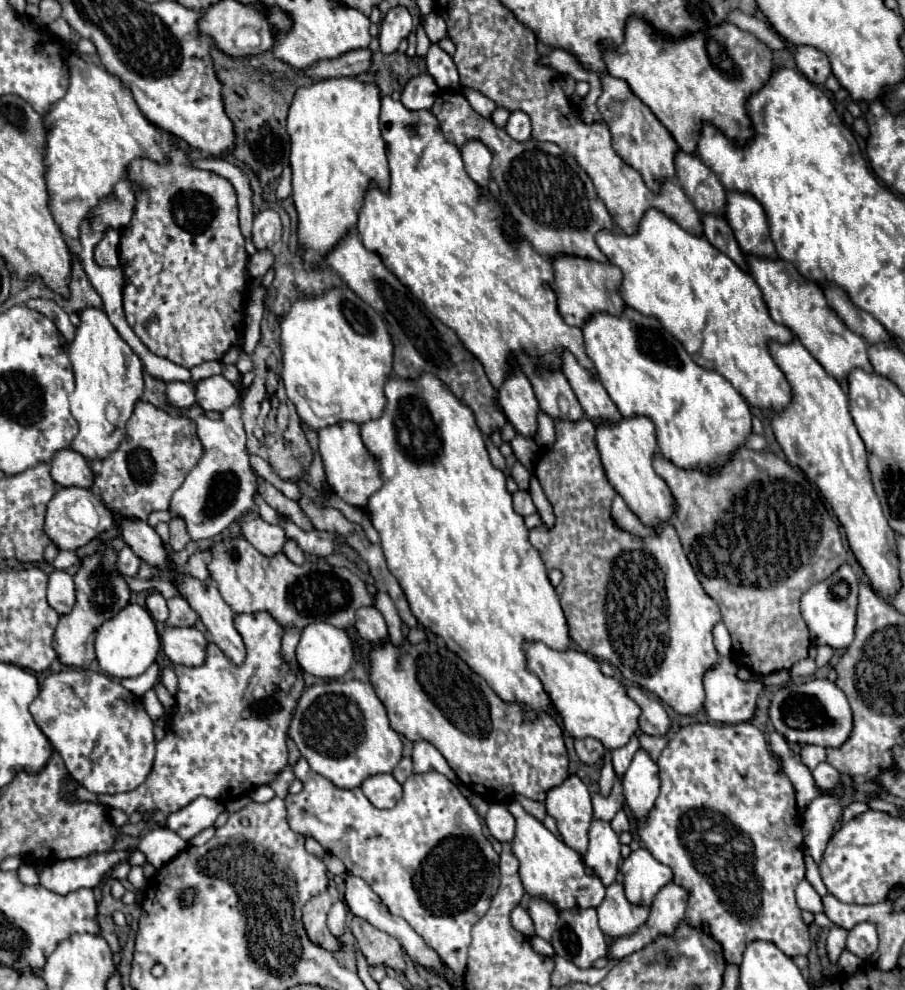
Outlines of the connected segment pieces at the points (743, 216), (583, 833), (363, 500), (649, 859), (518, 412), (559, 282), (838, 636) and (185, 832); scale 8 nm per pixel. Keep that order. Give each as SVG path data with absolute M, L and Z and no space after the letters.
M730 191L726 203L726 221L732 227L740 249L746 255L778 259L774 243L770 239L764 209L752 195Z
M568 775L562 785L548 789L546 813L556 819L564 843L584 855L588 847L588 827L592 823L592 805L586 785L576 775Z
M346 421L320 429L318 439L320 439L318 447L326 471L326 483L346 503L364 509L370 495L374 495L374 491L382 487L382 477L378 475L378 459L374 459L374 455L370 455L370 451L366 451L366 445L362 443L360 425Z
M636 849L624 859L620 873L624 875L624 891L626 899L634 905L650 907L654 895L660 887L672 881L670 867L662 865L652 857L648 849Z
M516 367L514 373L506 377L500 391L500 405L504 415L514 425L514 429L524 437L534 437L538 431L538 399L534 399L534 389L522 371Z
M556 257L552 259L552 267L556 271L554 291L558 295L558 311L568 325L582 327L582 323L586 323L586 319L594 315L594 311L622 315L622 307L626 307L626 303L622 295L618 295L618 279L622 279L622 271L618 271L618 267L580 257Z
M842 565L828 579L812 585L800 599L800 611L814 637L814 645L830 645L834 649L848 647L854 639L856 605L858 605L858 579L850 569L850 565Z
M198 797L186 807L170 813L166 825L168 829L172 829L174 833L178 833L182 839L188 841L196 833L212 827L222 811L224 811L222 803L208 797Z

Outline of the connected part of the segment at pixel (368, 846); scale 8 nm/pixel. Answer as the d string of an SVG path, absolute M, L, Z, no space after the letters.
M422 773L410 775L402 787L404 795L396 807L382 811L374 809L360 787L340 789L326 777L312 775L298 795L288 795L284 799L288 825L302 837L314 837L326 851L330 849L332 855L342 859L346 871L366 879L392 915L404 917L410 927L440 955L448 969L462 973L466 969L470 929L486 915L498 889L500 857L486 839L478 813L450 779L438 773Z

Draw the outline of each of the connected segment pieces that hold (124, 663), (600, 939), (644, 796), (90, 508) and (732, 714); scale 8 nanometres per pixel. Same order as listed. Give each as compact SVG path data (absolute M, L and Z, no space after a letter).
M128 603L118 615L102 623L102 627L96 633L96 659L102 671L106 675L124 679L124 677L138 677L142 675L156 659L160 651L160 637L156 631L156 625L146 611L146 607L138 603Z
M568 909L568 911L562 911L558 915L558 929L552 937L552 947L560 957L572 961L580 969L588 969L588 967L592 967L592 963L596 959L606 957L608 943L606 943L604 933L598 927L596 911L594 909L574 909L574 911Z
M638 751L622 777L624 787L624 803L636 823L644 823L650 807L654 807L660 781L658 781L658 765L650 759L646 751Z
M62 487L56 491L52 501L48 503L46 511L46 523L44 533L50 537L50 541L58 547L58 551L76 551L114 527L112 513L106 509L106 505L90 491L82 487Z
M722 657L720 663L710 669L704 677L704 689L706 689L706 715L714 721L714 723L744 723L744 721L752 721L756 717L756 697L762 689L760 683L752 683L752 681L742 681L736 675L736 663L730 657Z

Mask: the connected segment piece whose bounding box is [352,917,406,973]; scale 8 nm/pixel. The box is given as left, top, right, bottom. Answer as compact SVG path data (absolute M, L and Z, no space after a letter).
M354 917L352 921L352 931L368 965L384 965L394 969L396 973L404 973L406 955L394 937L384 931L378 931L374 925L358 917Z

